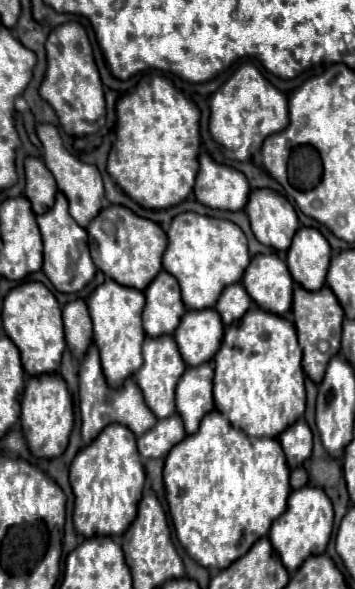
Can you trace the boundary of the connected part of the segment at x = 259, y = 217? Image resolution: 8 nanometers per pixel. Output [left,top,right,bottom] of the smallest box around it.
[246,189,300,251]

